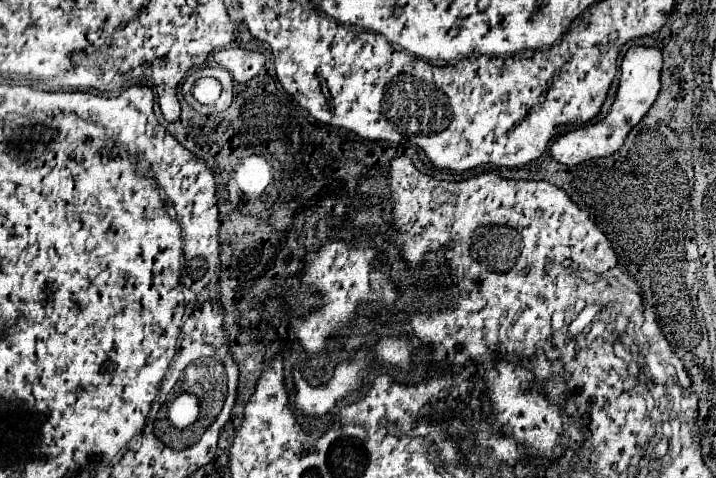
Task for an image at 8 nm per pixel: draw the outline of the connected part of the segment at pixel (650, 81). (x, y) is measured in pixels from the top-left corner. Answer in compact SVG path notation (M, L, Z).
M632 46L622 60L620 84L618 84L618 92L616 92L616 98L612 102L610 112L596 124L576 128L576 130L570 130L568 134L560 136L552 144L550 154L560 164L572 166L572 164L580 164L580 162L586 162L592 158L610 156L612 152L616 152L624 144L624 138L628 136L632 126L636 126L640 122L640 118L648 112L652 102L656 100L658 90L660 90L660 68L662 68L662 54L658 48Z

